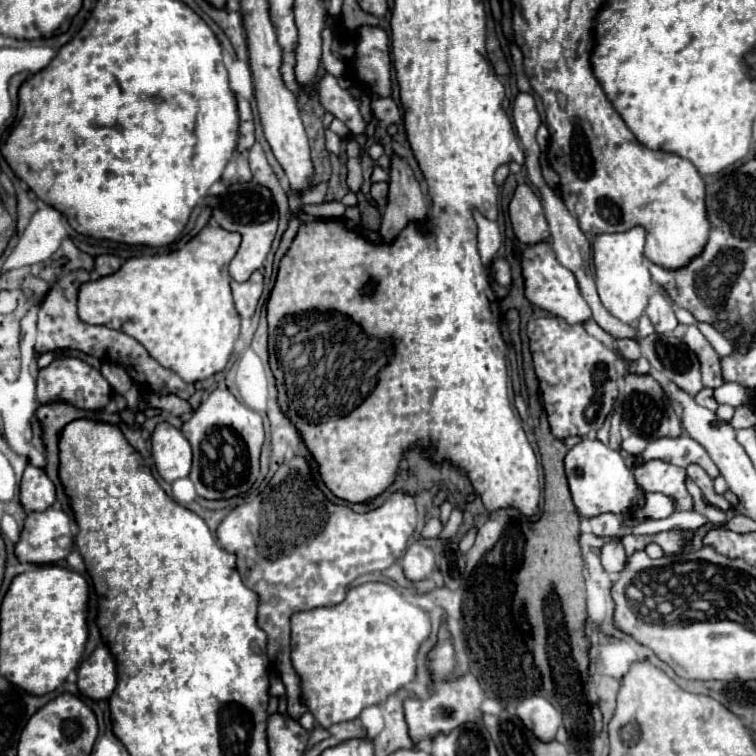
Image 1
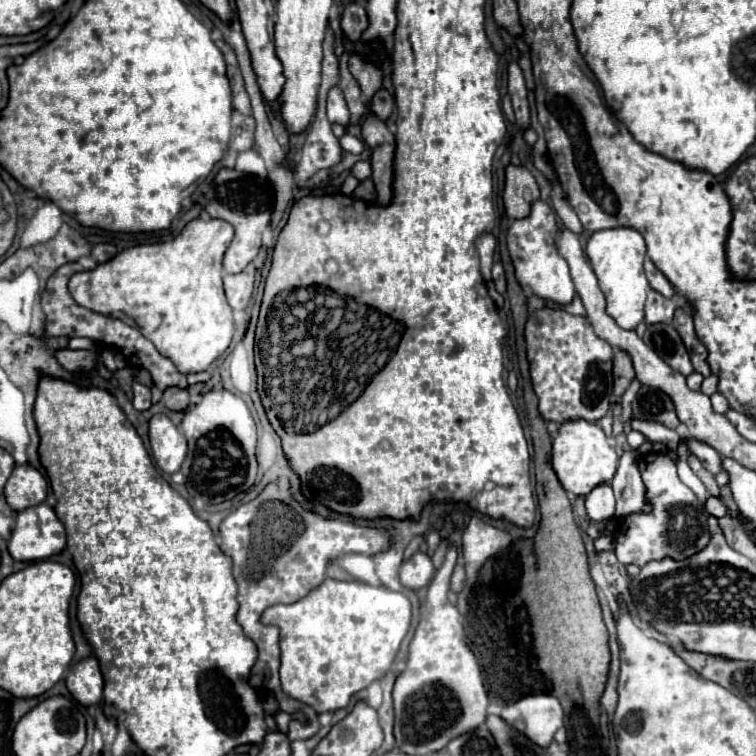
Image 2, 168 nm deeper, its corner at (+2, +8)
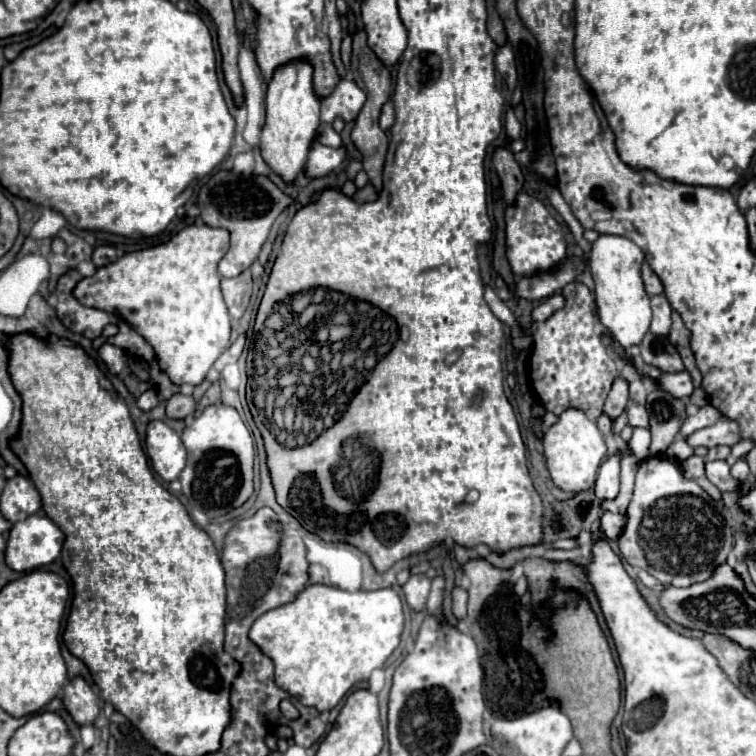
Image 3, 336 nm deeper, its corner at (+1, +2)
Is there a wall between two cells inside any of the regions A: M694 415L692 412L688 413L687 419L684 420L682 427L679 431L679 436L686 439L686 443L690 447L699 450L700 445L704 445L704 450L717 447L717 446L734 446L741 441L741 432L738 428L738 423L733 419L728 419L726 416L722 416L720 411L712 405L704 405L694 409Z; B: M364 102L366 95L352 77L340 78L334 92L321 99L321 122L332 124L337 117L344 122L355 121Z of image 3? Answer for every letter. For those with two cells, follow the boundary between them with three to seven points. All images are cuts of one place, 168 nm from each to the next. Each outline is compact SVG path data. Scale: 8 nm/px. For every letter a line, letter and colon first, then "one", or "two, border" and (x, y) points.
A: two, border (722, 416), (712, 424), (691, 432), (685, 438)
B: one

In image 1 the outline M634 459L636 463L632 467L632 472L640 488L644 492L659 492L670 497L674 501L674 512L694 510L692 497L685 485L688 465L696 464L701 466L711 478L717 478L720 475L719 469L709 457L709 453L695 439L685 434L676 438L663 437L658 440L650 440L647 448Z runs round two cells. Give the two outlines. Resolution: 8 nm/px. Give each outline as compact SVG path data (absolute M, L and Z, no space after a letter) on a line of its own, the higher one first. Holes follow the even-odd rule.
M685 434L676 438L663 437L658 440L650 440L647 448L634 459L638 464L661 460L681 468L696 464L701 466L711 478L717 478L720 475L709 453L695 439Z
M651 460L642 464L635 463L632 472L644 492L659 492L670 497L674 501L674 512L694 510L692 497L685 485L686 468Z

